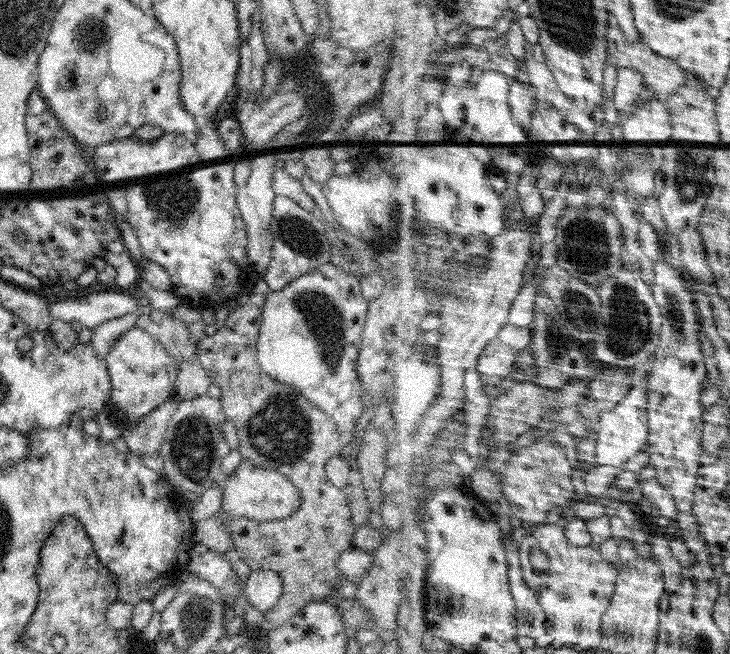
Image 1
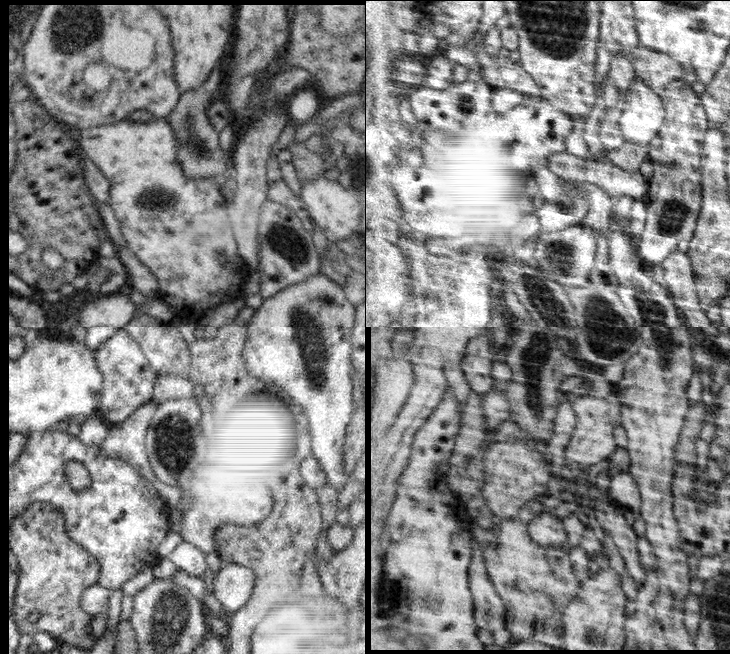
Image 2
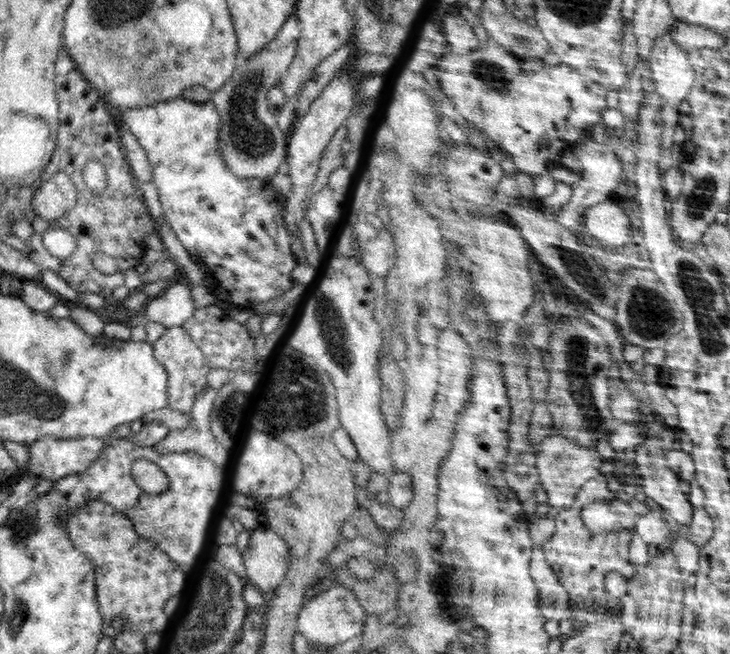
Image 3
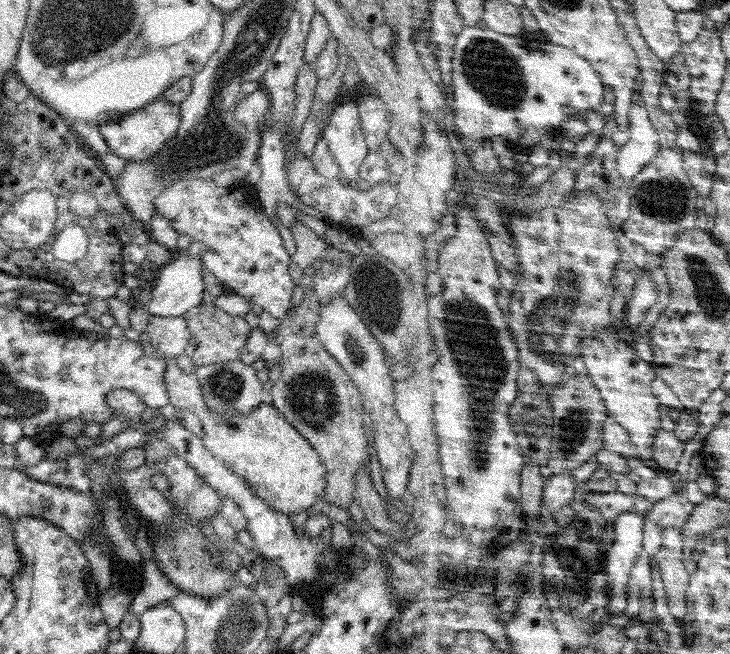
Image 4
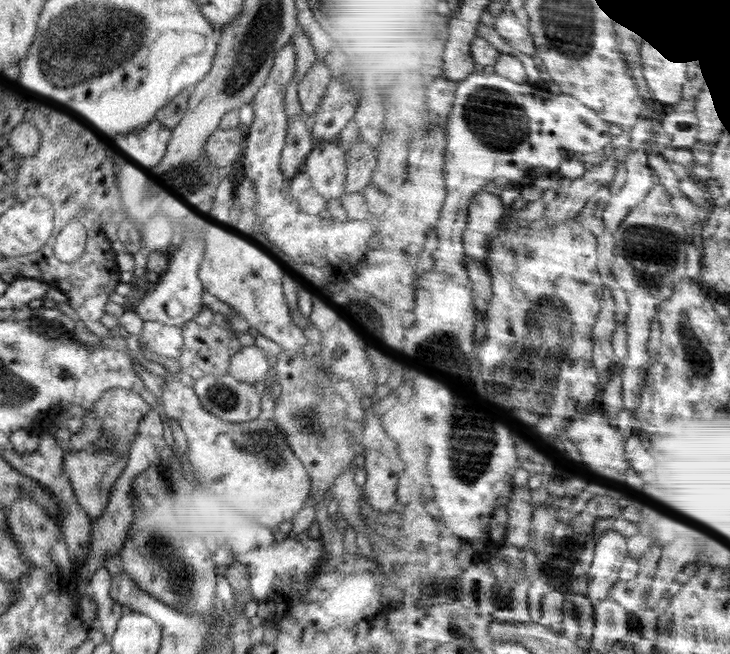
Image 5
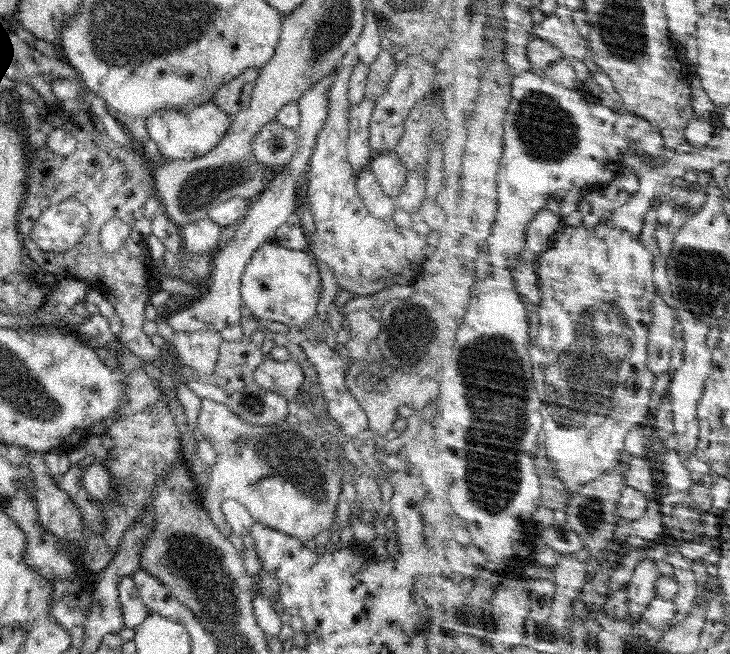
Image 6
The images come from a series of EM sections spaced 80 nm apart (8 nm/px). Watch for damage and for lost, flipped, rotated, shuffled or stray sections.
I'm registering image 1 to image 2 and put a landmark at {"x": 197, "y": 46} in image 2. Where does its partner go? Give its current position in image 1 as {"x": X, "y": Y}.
{"x": 212, "y": 63}

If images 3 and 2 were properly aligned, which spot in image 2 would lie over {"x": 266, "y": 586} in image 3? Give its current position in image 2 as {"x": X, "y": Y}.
{"x": 228, "y": 608}

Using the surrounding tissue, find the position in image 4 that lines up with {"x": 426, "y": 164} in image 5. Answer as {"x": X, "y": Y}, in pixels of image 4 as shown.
{"x": 433, "y": 126}

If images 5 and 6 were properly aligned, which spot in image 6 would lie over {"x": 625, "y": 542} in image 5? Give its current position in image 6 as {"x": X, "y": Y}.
{"x": 658, "y": 581}

